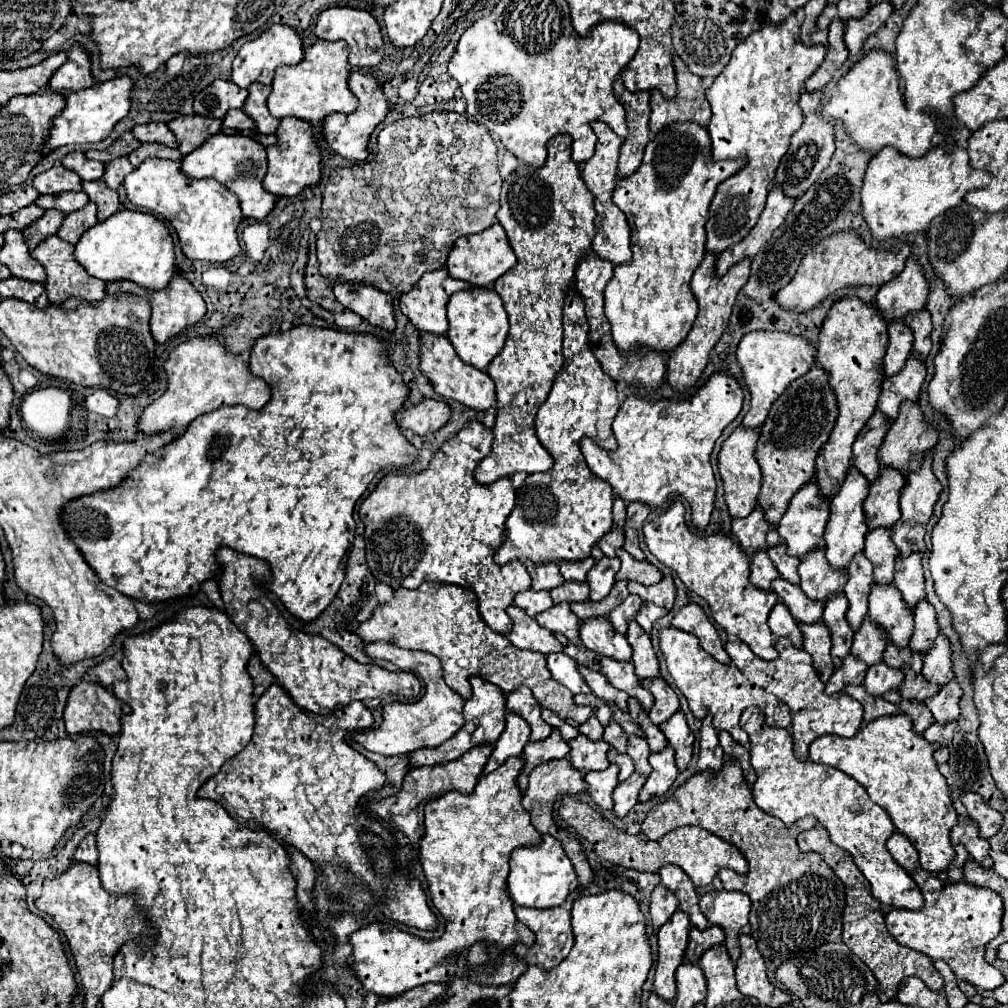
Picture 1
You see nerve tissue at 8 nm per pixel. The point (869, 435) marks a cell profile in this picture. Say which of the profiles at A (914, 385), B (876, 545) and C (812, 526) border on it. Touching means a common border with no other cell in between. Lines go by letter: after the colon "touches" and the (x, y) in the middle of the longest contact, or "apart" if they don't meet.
A: touches (884, 415)
B: apart
C: apart

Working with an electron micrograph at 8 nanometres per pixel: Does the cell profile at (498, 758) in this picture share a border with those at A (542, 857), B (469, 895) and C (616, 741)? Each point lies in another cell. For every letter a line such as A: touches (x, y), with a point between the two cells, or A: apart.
A: apart
B: touches (501, 764)
C: apart

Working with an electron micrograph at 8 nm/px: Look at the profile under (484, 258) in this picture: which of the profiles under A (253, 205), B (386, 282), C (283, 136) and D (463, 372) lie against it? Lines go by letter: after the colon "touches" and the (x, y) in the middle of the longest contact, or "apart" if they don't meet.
A: apart
B: touches (465, 236)
C: apart
D: apart

